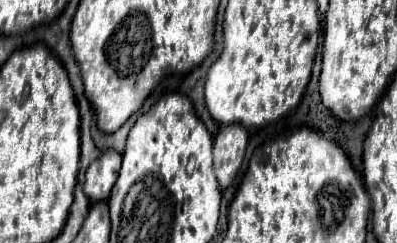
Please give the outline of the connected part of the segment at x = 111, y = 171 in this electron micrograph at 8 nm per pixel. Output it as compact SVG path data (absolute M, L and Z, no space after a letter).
M106 150L96 162L90 164L90 168L86 170L86 184L84 184L84 192L90 198L90 202L108 200L110 190L118 178L120 162L122 154L118 154L116 150Z

